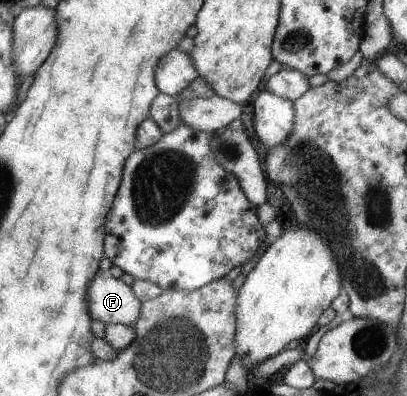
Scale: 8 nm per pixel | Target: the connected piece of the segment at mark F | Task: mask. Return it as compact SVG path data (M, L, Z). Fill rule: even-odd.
M99 271L85 293L87 313L91 320L104 325L133 325L139 315L139 299L121 279Z

